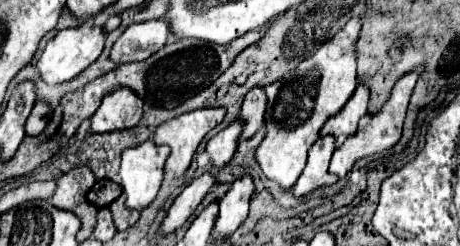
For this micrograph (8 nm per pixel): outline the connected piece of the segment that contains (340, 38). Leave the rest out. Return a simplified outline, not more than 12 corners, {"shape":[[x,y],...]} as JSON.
{"shape":[[349,20],[265,88],[261,172],[295,186],[327,118],[357,88]]}

